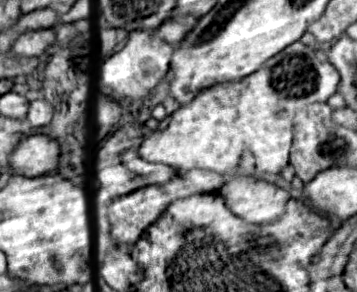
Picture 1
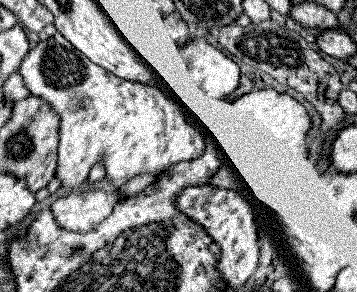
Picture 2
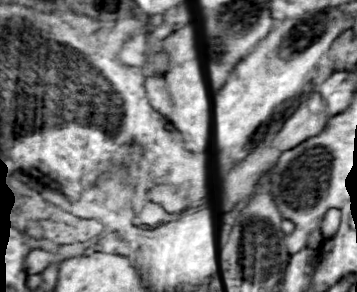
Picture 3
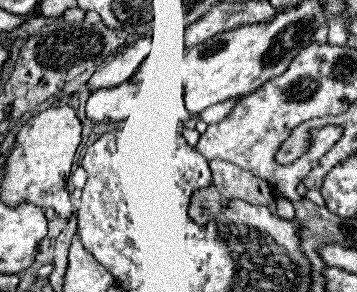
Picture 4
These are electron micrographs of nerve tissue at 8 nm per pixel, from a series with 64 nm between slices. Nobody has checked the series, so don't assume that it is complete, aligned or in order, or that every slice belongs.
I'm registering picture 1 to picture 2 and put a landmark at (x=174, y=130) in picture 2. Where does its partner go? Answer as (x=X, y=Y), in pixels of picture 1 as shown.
(x=178, y=137)

